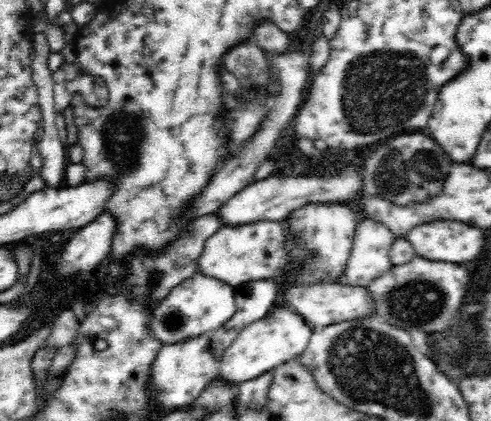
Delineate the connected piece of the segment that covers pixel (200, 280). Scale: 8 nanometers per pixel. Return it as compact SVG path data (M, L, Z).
M197 272L192 278L172 288L170 294L167 294L166 298L163 298L159 305L151 310L152 316L147 322L147 328L152 338L162 345L176 344L188 338L202 336L204 333L220 328L233 317L234 295L234 286Z

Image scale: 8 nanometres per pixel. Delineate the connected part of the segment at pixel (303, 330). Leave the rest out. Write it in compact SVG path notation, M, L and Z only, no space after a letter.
M281 301L271 311L253 323L247 324L226 350L219 363L218 377L240 385L241 382L256 378L261 374L294 360L306 350L316 329L302 319L302 314L290 309Z

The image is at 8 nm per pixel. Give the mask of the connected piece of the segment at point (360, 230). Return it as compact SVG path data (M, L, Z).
M364 217L357 223L350 258L348 258L348 266L346 266L342 282L350 286L368 287L376 278L380 278L382 274L386 274L393 266L389 252L390 246L392 246L395 240L396 236L386 226Z

